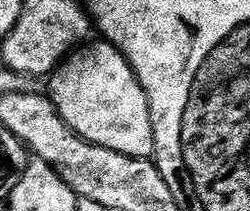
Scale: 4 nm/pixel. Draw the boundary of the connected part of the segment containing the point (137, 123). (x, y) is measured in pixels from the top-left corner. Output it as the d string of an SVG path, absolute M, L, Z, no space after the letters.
M107 42L99 43L75 49L51 73L52 104L83 140L120 152L123 156L151 157L156 143L144 87L115 46Z

